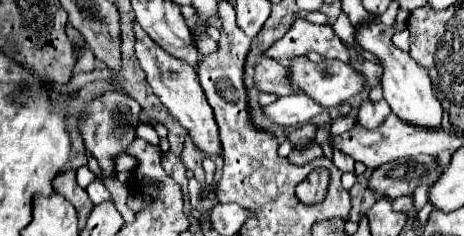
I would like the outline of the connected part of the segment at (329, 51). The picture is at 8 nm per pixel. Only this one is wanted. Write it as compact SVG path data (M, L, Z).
M297 19L291 29L265 53L273 59L293 59L307 53L319 53L325 59L339 59L349 61L349 53L341 39L335 35L331 25L315 25L305 19Z

